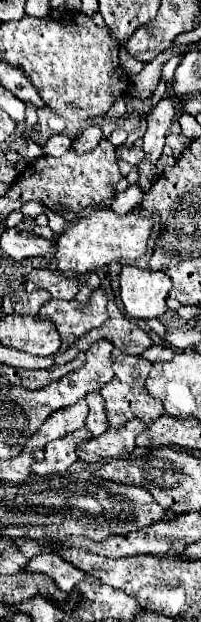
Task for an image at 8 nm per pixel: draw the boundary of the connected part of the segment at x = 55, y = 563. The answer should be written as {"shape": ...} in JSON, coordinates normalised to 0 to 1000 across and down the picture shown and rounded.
{"shape":[[[234,887],[234,891],[194,891],[194,894],[154,897],[154,904],[114,913],[114,920],[134,920],[134,923],[224,923],[313,952],[353,952],[373,945],[373,939],[393,932],[413,932],[413,926],[423,926],[413,920],[393,926],[393,916],[274,887]]]}

